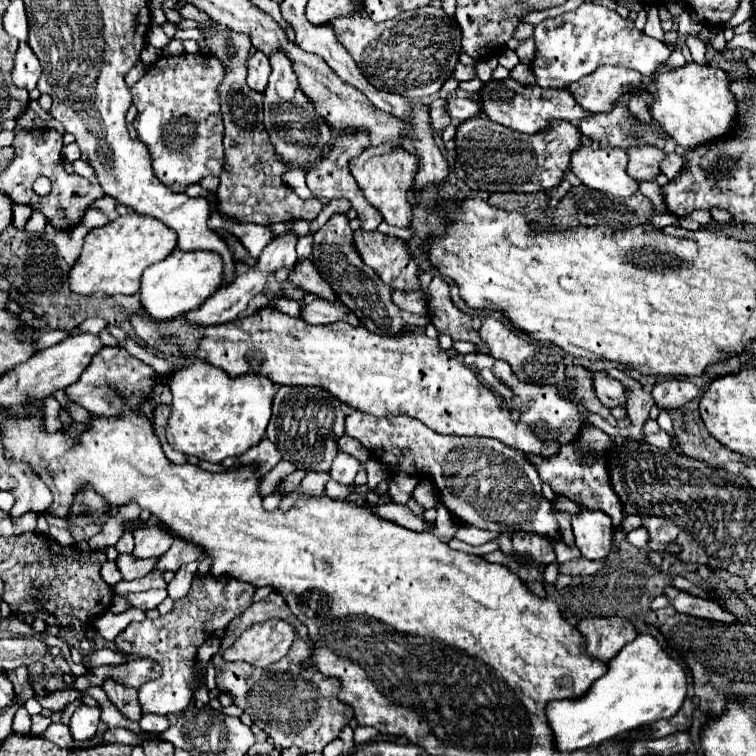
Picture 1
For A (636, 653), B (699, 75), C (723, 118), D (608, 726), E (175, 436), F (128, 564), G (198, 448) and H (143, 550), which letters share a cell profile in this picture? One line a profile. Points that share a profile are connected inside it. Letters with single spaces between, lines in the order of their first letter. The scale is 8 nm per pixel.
A D
B C
E G
F
H

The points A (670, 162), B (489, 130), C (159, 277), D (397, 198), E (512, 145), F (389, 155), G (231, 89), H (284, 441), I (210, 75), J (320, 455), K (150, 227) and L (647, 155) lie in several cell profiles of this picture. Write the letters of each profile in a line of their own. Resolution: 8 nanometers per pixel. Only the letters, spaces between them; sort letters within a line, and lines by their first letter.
A
B E
C
D F
G
H J
I
K
L

